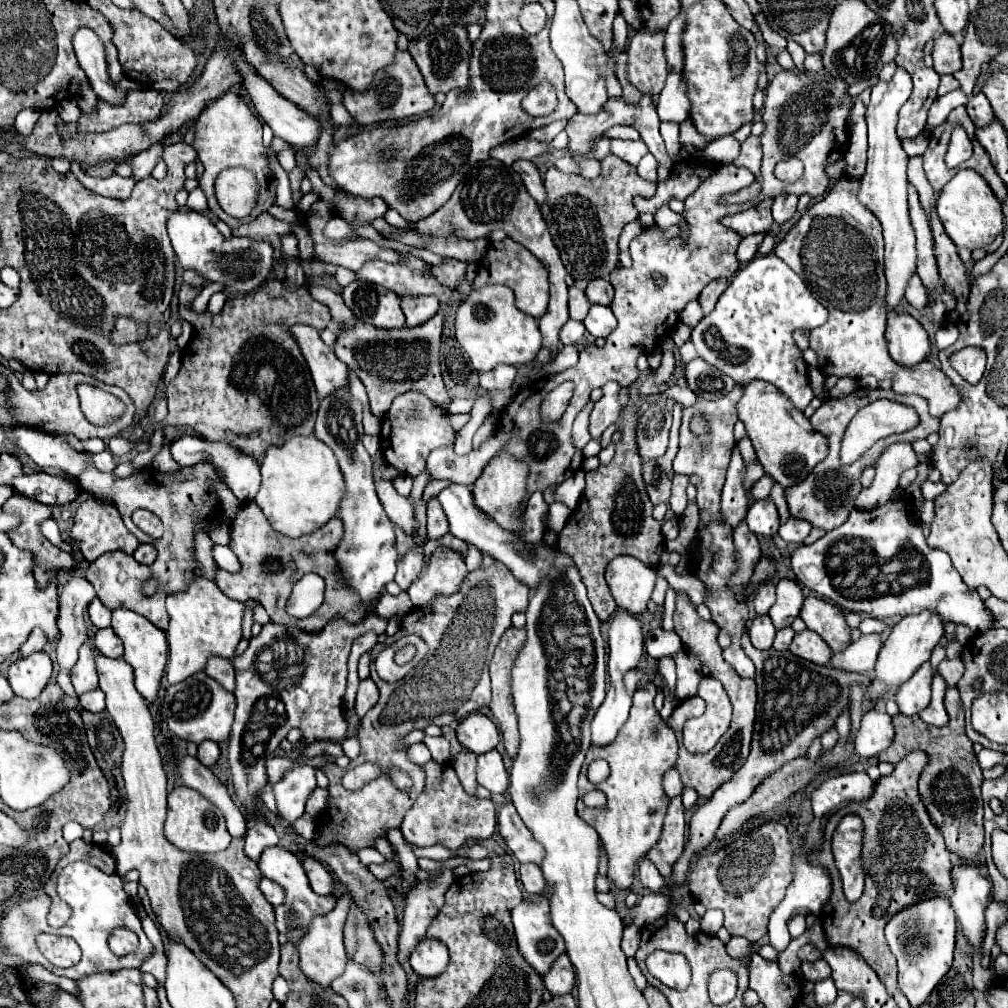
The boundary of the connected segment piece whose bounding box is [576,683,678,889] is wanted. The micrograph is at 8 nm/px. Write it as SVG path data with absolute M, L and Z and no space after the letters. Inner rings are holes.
M646 683L634 693L630 717L618 731L614 743L606 747L592 745L588 749L578 780L579 798L576 805L578 817L590 827L594 827L600 839L604 841L608 851L608 879L618 889L630 889L638 861L642 859L642 855L646 855L646 851L650 851L650 847L654 847L654 843L658 843L666 809L670 803L662 787L662 777L676 763L678 741L674 731L666 727L664 719L654 709L654 697L656 697L654 683ZM600 757L610 763L610 777L600 785L592 785L586 779L586 769L594 759ZM592 789L598 789L606 795L604 807L584 805L582 795L586 795Z

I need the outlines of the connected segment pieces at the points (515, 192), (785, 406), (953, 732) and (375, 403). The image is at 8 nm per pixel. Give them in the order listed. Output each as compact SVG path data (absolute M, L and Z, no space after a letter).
M486 159L468 169L462 183L458 183L456 191L448 199L444 207L440 207L434 215L414 223L408 227L410 231L416 231L418 235L428 237L458 237L458 239L480 239L496 229L504 229L514 241L524 245L548 271L548 283L550 283L550 305L544 317L538 319L540 333L544 337L544 347L552 351L552 355L560 349L558 333L562 325L568 321L568 287L564 283L566 269L560 261L560 255L554 247L554 241L548 233L546 223L542 221L542 213L538 209L538 203L528 195L520 175L502 161Z
M752 381L744 387L744 395L738 401L738 417L746 425L746 433L766 475L774 477L782 487L792 487L806 479L814 465L828 455L828 439L814 431L806 415L794 409L790 399L766 381Z
M950 687L946 691L946 711L950 721L944 727L926 725L918 715L914 717L896 715L892 719L896 729L894 741L886 751L880 753L880 761L898 765L902 757L906 757L912 749L922 749L928 755L928 763L918 779L920 799L926 811L930 813L934 825L940 827L948 851L972 859L982 853L982 843L984 843L984 827L982 827L984 809L980 797L980 785L984 777L982 777L982 769L978 767L976 755L972 751L972 741L964 733L964 711L956 687Z
M438 311L434 319L428 319L418 327L378 329L362 321L356 321L352 327L340 327L334 345L336 357L342 359L350 367L350 371L354 371L364 383L370 399L370 413L374 417L380 419L390 409L392 399L406 391L422 391L436 405L444 405L450 401L438 361L442 323L444 323L444 313Z

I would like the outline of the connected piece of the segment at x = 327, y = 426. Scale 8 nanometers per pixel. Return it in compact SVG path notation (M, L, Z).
M348 387L334 391L334 395L328 395L326 399L320 399L314 435L334 451L346 479L346 495L338 511L338 517L344 521L344 537L334 551L334 557L338 561L340 573L344 575L344 581L356 593L360 593L362 603L370 609L372 601L378 597L384 585L394 579L398 553L394 525L386 517L374 489L372 457L362 445L362 405L350 395Z

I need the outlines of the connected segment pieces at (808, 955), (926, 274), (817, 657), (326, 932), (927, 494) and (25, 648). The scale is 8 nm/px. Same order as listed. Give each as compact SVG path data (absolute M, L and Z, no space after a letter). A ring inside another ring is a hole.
M806 943L806 945L798 951L798 957L800 957L802 961L816 961L816 959L822 957L822 953L820 953L812 943Z
M914 185L908 187L908 205L910 205L910 219L916 231L916 249L918 249L918 277L922 279L924 287L928 291L934 291L934 287L938 287L940 277L938 277L938 267L936 267L936 257L932 251L932 233L930 233L930 225L926 219L924 209L920 207L918 201L918 193L914 189Z
M808 629L794 637L790 651L800 659L808 659L808 661L818 663L818 665L828 665L830 655L832 655L832 651L824 643L824 639L820 635L816 635L814 631L808 631Z
M342 893L338 897L338 905L330 913L322 915L322 917L316 917L312 921L310 929L306 931L306 935L296 943L296 947L300 951L300 967L302 967L302 971L324 989L328 989L330 983L338 975L342 975L342 971L346 969L348 959L346 959L346 951L344 951L344 941L342 941L342 927L344 927L348 909L350 909L350 901L352 901L352 893Z
M926 481L926 483L922 485L922 497L932 501L932 499L936 499L936 495L938 495L938 493L942 493L944 489L946 489L946 485L944 485L944 483L940 483L940 481L938 481L938 483Z
M34 629L34 631L30 633L30 637L28 637L28 641L20 647L20 655L26 657L26 655L30 655L30 653L34 653L34 651L42 651L46 643L48 643L48 637L44 635L44 631L42 631L42 629Z

